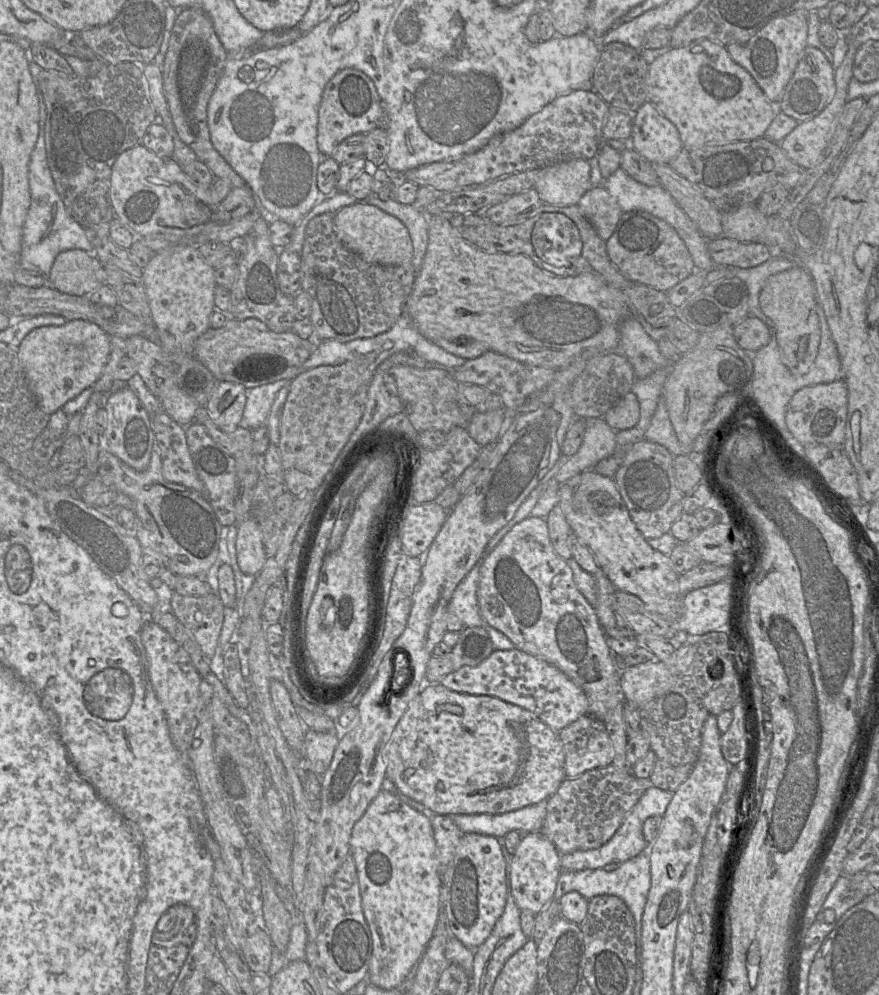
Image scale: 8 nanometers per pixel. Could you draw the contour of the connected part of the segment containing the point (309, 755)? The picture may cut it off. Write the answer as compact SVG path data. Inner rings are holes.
M307 729L303 756L316 774L322 776L329 768L339 740L336 733L320 733Z

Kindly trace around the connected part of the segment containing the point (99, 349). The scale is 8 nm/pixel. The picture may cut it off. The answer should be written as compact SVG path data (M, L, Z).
M72 320L63 326L34 329L22 340L17 354L36 403L51 415L82 391L93 387L109 358L110 336L92 322Z

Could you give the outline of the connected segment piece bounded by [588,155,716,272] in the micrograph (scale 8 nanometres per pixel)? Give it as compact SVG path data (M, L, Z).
M597 155L588 161L591 167L591 187L598 185L605 187L615 197L622 209L622 212L629 212L633 210L646 211L673 227L687 246L696 270L709 272L716 267L707 248L708 239L699 231L693 221L679 207L669 192L661 184L656 186L644 185L628 175L621 167L619 167L608 178L604 179L600 171Z

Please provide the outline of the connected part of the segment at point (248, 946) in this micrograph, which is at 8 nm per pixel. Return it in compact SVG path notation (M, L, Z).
M267 931L248 934L240 954L253 974L268 973L273 955L273 944Z

